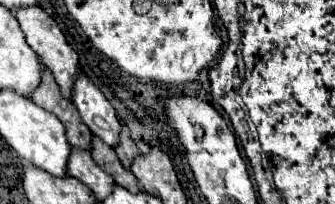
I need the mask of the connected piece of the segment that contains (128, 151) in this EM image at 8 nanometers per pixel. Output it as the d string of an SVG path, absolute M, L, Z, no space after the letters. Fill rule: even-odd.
M122 122L122 132L120 132L120 136L118 136L118 146L114 146L114 150L116 150L116 156L120 158L120 162L122 162L126 168L130 168L132 156L138 154L138 146L136 146L134 140L130 138L130 130L128 130L128 126L126 126L124 122Z

